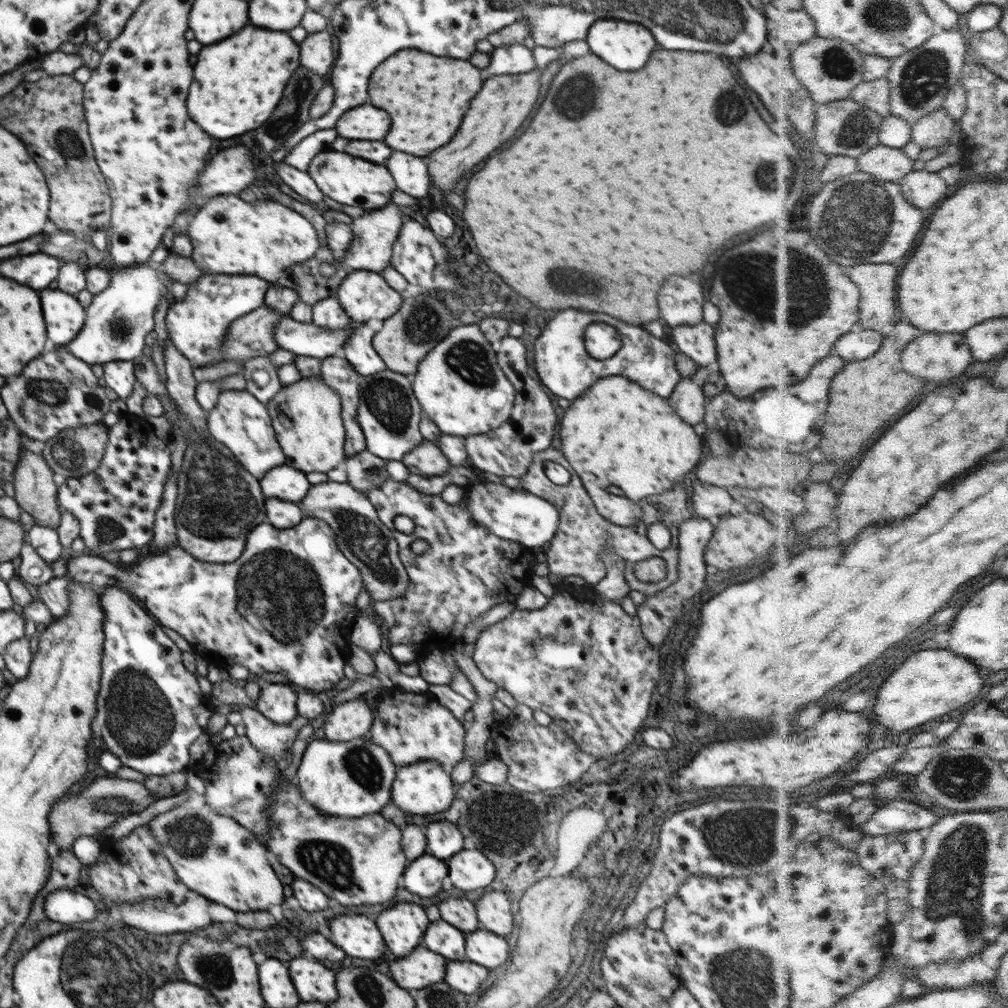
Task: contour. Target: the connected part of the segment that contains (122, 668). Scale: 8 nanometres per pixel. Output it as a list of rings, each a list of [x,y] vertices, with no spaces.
[[[115,585],[100,593],[100,606],[104,611],[104,642],[101,665],[100,690],[94,722],[101,728],[104,749],[117,756],[124,766],[144,775],[172,774],[190,768],[189,748],[202,733],[214,712],[208,710],[205,694],[198,686],[196,674],[190,673],[181,660],[182,652],[160,625],[156,624],[137,600]]]

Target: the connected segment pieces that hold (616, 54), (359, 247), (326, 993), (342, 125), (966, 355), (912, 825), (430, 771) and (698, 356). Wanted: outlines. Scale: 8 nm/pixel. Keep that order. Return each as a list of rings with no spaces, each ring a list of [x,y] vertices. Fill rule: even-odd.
[[[598,20],[585,38],[596,56],[618,70],[644,68],[656,42],[648,28],[622,20]]]
[[[390,202],[381,209],[365,211],[364,215],[354,219],[351,224],[353,240],[346,249],[344,260],[349,271],[369,270],[379,273],[388,267],[391,264],[394,243],[396,243],[404,220],[408,216],[406,208]]]
[[[294,958],[288,964],[292,982],[302,1002],[332,1002],[336,1000],[336,978],[334,972],[318,962],[306,958]]]
[[[358,106],[348,110],[336,122],[337,137],[349,140],[382,140],[390,130],[386,112],[374,106]]]
[[[922,332],[919,337],[908,345],[904,352],[904,368],[912,372],[914,376],[924,376],[934,382],[946,382],[952,378],[960,378],[975,356],[966,334],[934,334],[934,332]]]
[[[910,798],[889,802],[879,807],[878,812],[867,822],[863,829],[865,834],[884,836],[892,833],[919,830],[927,833],[939,821],[936,812],[932,812]]]
[[[419,760],[397,768],[392,783],[391,800],[406,814],[436,814],[450,808],[456,792],[456,784],[439,762],[435,760]]]
[[[706,322],[675,326],[668,340],[677,351],[691,358],[698,366],[708,366],[716,362],[714,328]]]

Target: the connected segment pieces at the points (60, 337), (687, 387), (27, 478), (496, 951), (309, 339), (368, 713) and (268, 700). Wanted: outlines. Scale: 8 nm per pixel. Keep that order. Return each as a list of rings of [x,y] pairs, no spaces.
[[[47,287],[40,292],[48,338],[54,342],[56,348],[72,342],[84,326],[86,309],[78,303],[75,295],[62,292],[60,289]]]
[[[684,377],[670,395],[672,408],[688,422],[698,424],[705,417],[705,405],[709,399],[708,390],[694,384],[690,377]]]
[[[21,448],[21,459],[17,460],[13,474],[16,502],[34,517],[38,526],[46,526],[56,529],[60,524],[61,511],[58,504],[57,492],[59,491],[59,479],[48,466],[47,460],[39,453]]]
[[[482,928],[465,935],[466,958],[480,966],[500,968],[505,966],[510,957],[508,942],[502,936]]]
[[[286,316],[277,320],[273,337],[278,349],[289,350],[296,356],[325,359],[336,354],[336,351],[343,347],[350,333],[361,324],[362,322],[353,321],[346,328],[328,330],[314,323],[304,324]]]
[[[360,697],[345,701],[340,705],[329,704],[321,723],[327,740],[344,741],[368,735],[374,720],[374,706],[364,703]]]
[[[271,683],[262,686],[255,708],[276,724],[290,724],[299,715],[298,691],[291,684]]]

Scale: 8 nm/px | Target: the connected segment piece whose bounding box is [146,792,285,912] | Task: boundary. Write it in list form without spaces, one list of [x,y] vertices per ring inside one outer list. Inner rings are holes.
[[[192,792],[184,803],[157,815],[146,824],[161,842],[161,853],[164,853],[172,870],[176,871],[181,882],[188,886],[189,890],[194,890],[198,895],[214,900],[218,904],[224,904],[234,911],[268,911],[274,904],[281,905],[285,900],[284,885],[268,863],[266,857],[268,848],[256,838],[255,834],[242,827],[232,817],[214,812],[205,800],[204,795]]]

